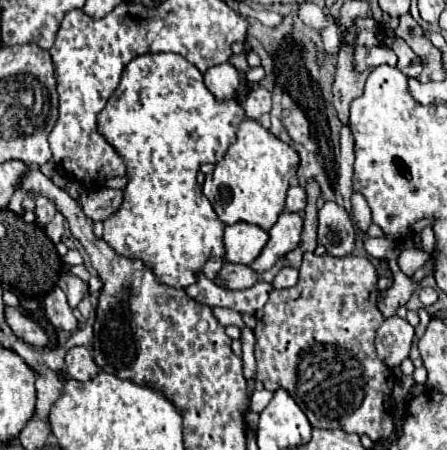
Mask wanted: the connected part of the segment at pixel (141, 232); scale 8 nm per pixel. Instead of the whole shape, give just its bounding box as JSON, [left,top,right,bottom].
[98,53,244,289]

